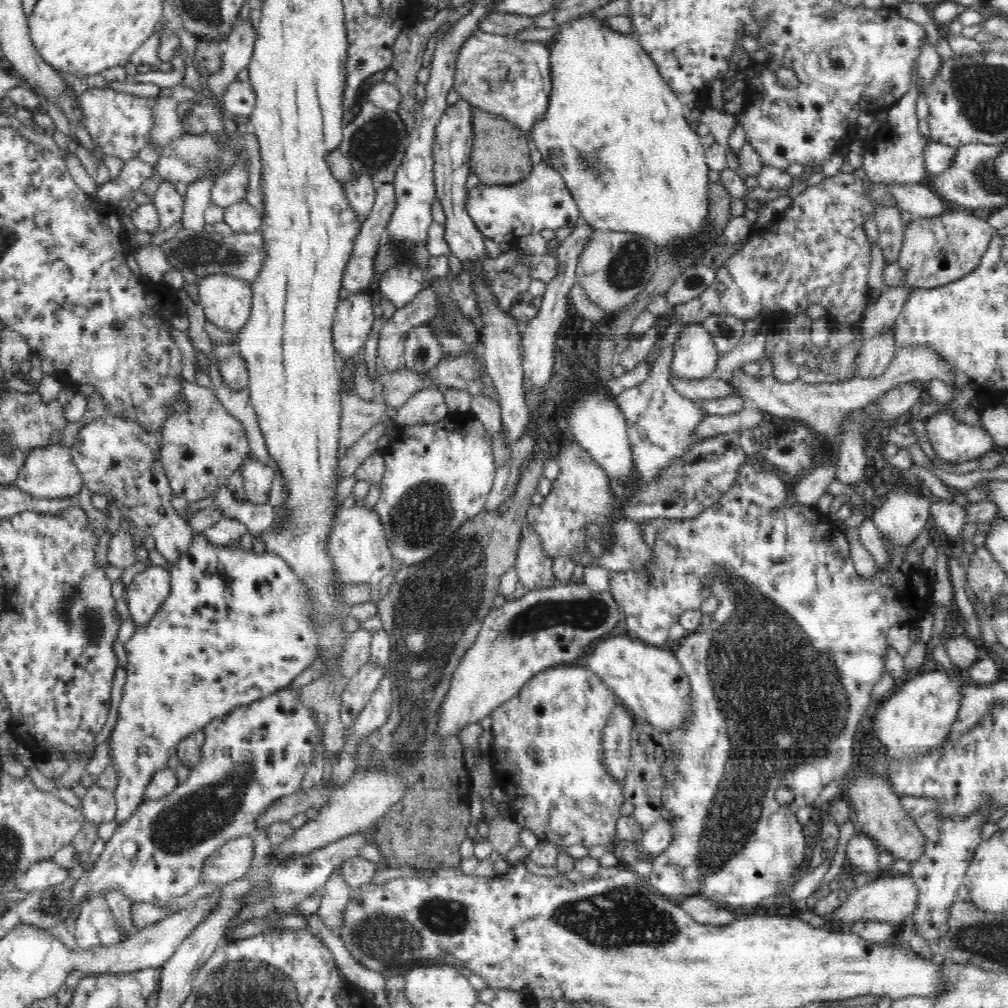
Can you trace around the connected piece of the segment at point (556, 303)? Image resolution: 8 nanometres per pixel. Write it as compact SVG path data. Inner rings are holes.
M581 221L574 227L574 230L567 236L564 241L559 243L557 247L556 258L558 260L559 270L555 277L552 277L547 283L545 291L542 295L542 303L534 318L530 320L521 329L521 357L523 366L523 389L526 399L535 394L539 396L543 393L543 387L550 382L552 378L552 366L554 366L554 349L556 348L556 334L560 330L566 316L568 316L567 309L568 295L570 289L577 282L577 266L583 248L586 246L588 239L591 237L594 228L589 224Z

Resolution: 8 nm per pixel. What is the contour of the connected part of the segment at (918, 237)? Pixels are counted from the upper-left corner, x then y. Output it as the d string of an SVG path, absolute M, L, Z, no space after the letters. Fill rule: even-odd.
M956 210L935 217L912 218L904 230L897 261L906 271L902 285L912 287L914 291L933 289L965 277L979 266L996 231L987 220Z

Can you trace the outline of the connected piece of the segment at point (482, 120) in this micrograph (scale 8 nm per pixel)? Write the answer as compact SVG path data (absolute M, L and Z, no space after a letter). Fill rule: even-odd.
M472 106L473 143L467 171L471 171L482 185L513 185L528 179L533 171L528 149L528 137L502 116Z

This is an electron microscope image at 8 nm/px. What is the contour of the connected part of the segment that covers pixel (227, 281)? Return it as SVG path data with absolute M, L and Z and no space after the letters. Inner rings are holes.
M224 274L209 275L198 280L199 303L203 306L207 324L216 325L220 330L238 333L248 322L251 314L253 292L249 282Z

